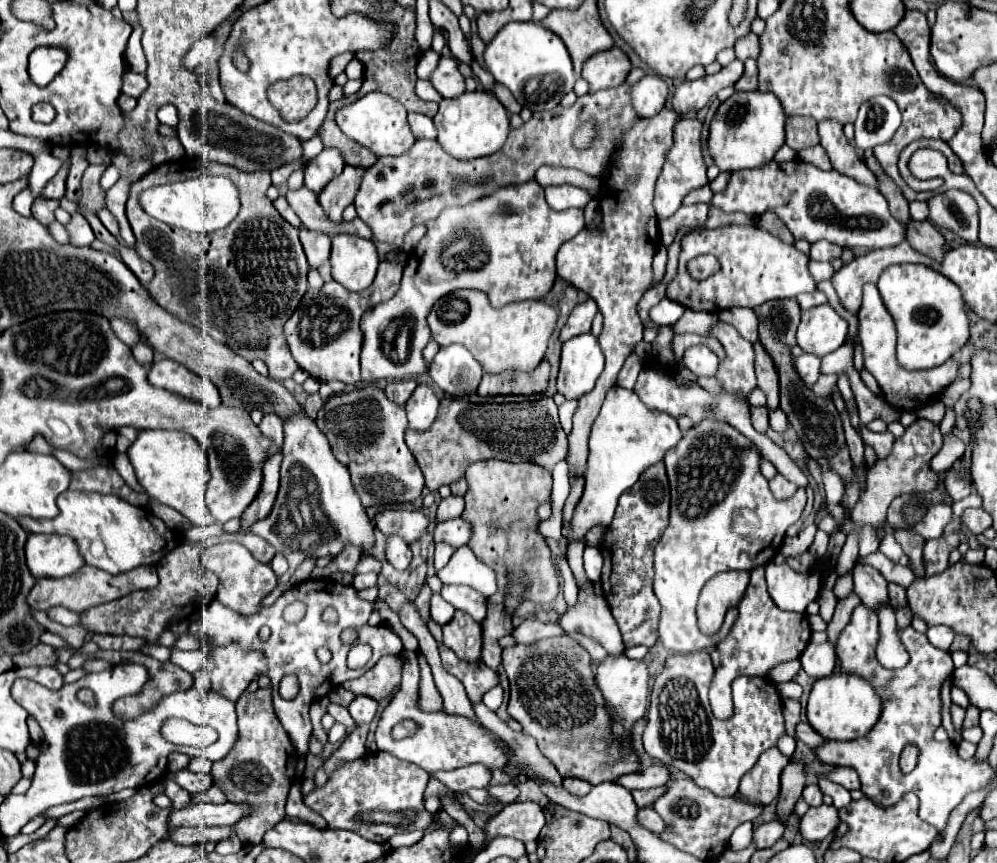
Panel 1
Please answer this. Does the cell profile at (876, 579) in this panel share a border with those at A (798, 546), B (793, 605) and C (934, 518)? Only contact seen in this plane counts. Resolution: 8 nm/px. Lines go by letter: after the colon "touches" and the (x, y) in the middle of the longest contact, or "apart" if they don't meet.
A: apart
B: apart
C: apart

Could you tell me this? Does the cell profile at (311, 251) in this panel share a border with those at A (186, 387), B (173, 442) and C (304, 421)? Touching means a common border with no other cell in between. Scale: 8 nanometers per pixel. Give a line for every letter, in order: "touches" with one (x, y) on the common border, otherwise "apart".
A: apart
B: apart
C: apart

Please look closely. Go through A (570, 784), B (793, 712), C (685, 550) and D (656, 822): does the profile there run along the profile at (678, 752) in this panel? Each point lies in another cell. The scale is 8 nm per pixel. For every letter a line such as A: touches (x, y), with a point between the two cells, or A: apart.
A: apart
B: touches (784, 717)
C: touches (690, 652)
D: apart

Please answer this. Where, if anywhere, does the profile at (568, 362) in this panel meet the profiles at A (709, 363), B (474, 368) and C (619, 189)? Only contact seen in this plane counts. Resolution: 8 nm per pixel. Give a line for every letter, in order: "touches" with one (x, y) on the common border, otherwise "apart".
A: apart
B: apart
C: touches (600, 373)

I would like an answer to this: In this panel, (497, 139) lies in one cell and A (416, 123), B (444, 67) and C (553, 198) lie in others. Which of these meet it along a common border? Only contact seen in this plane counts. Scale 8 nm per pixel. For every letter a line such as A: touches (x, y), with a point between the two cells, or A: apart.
A: touches (436, 127)
B: touches (455, 96)
C: apart

